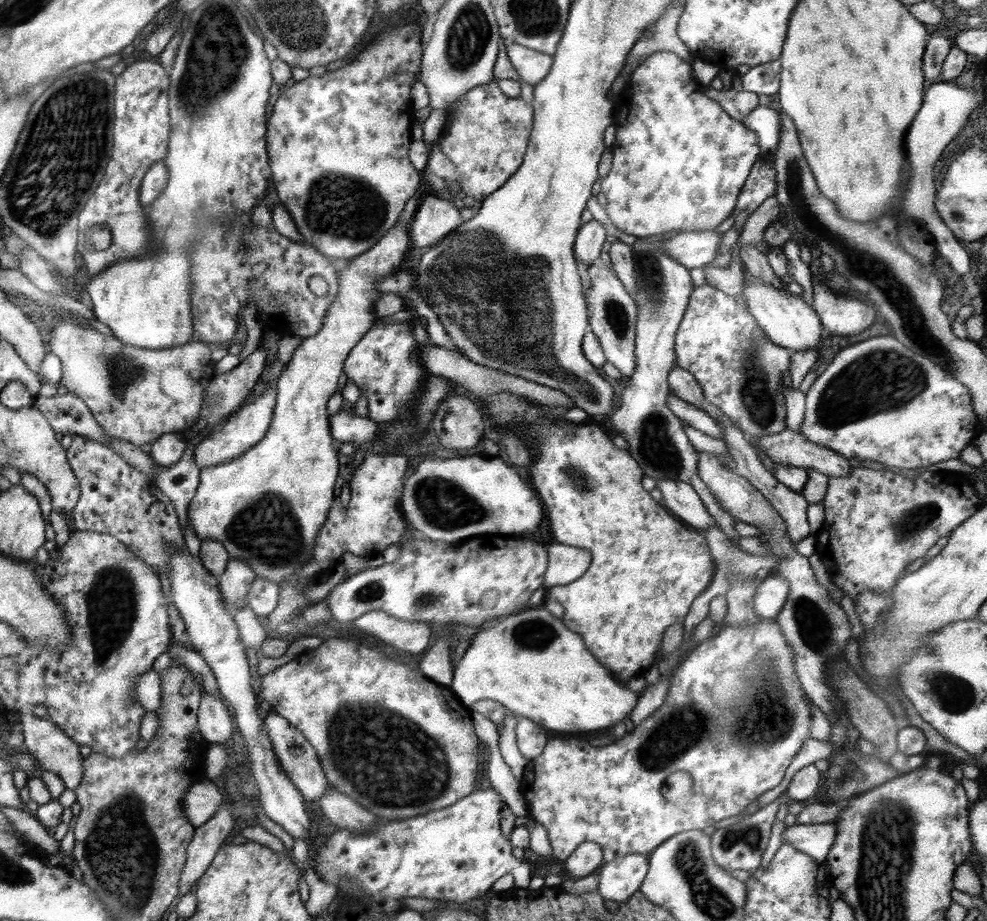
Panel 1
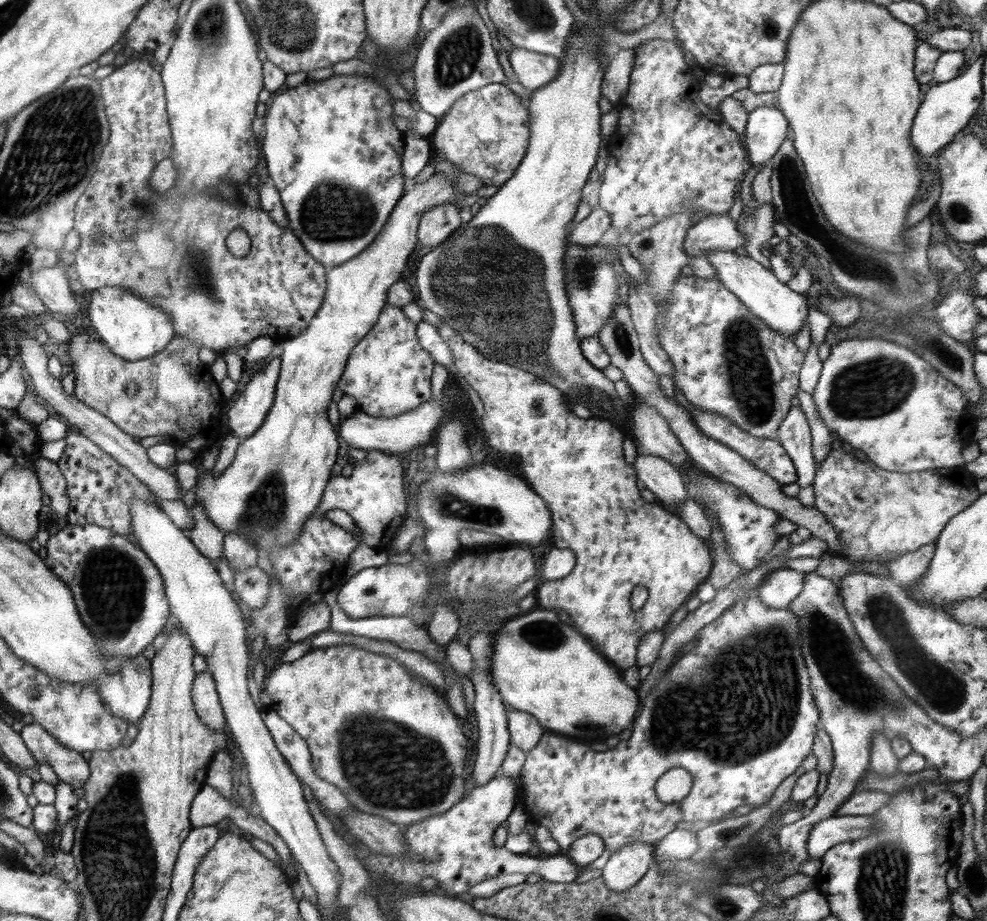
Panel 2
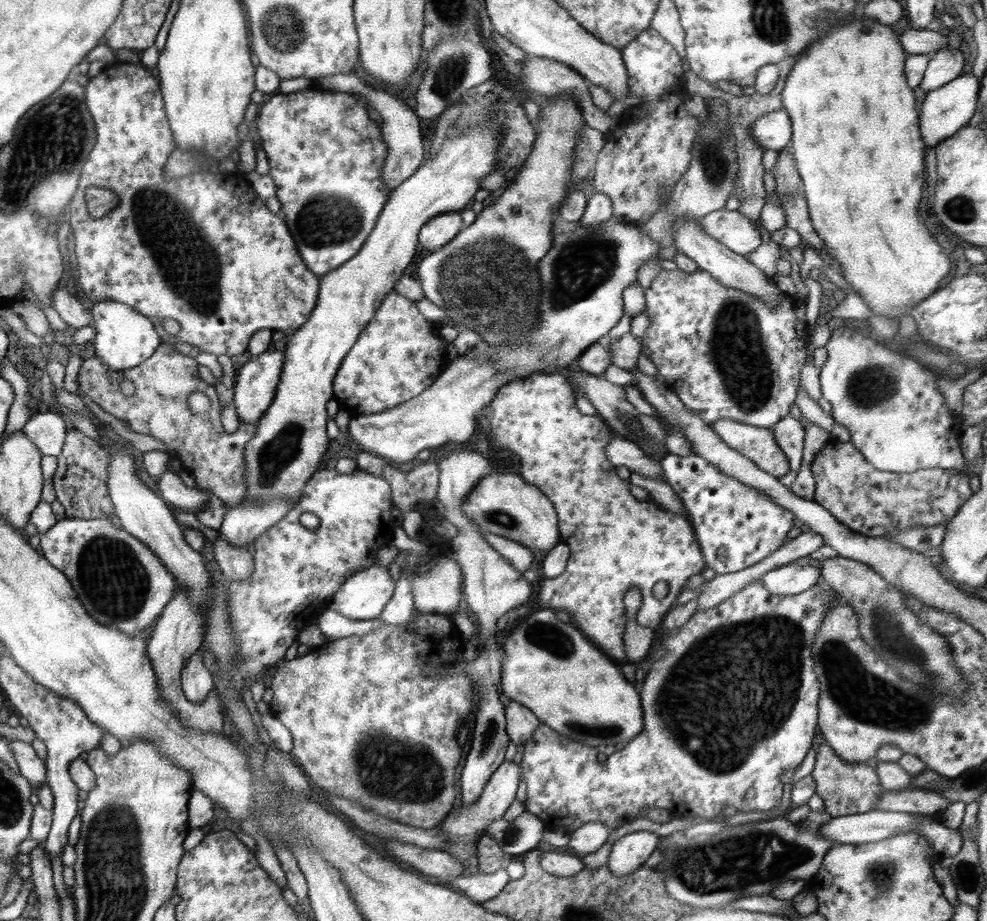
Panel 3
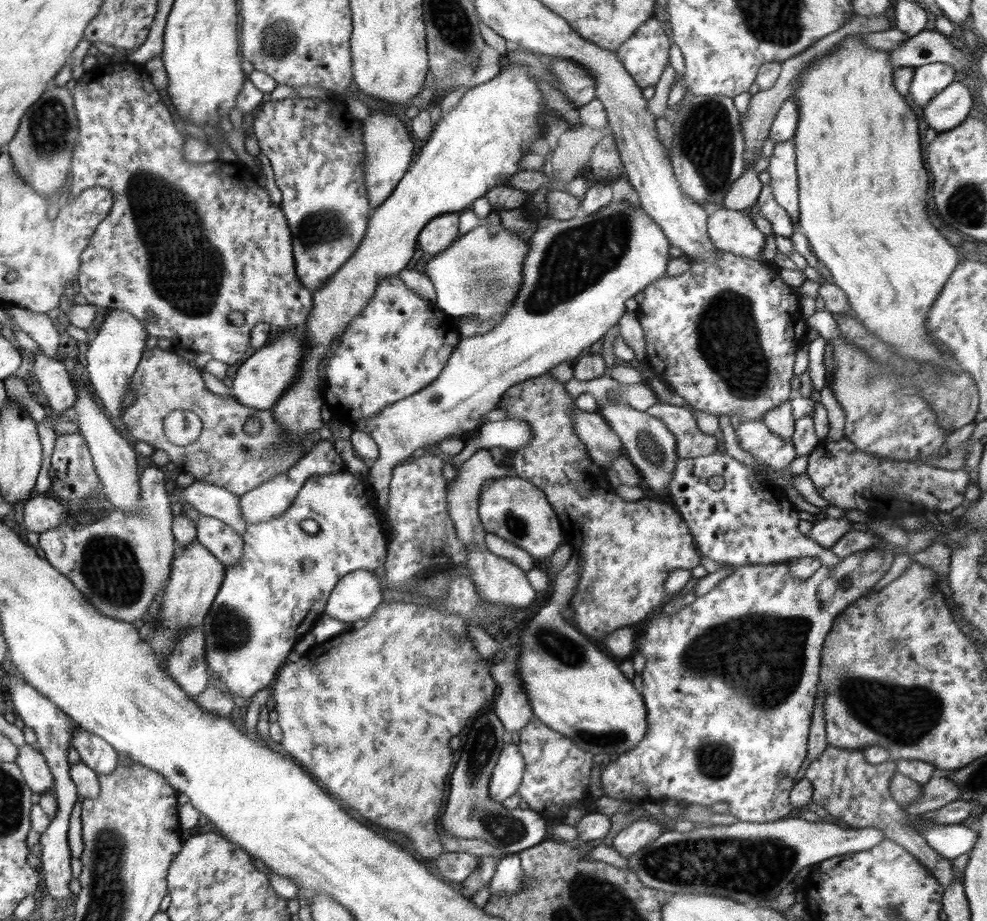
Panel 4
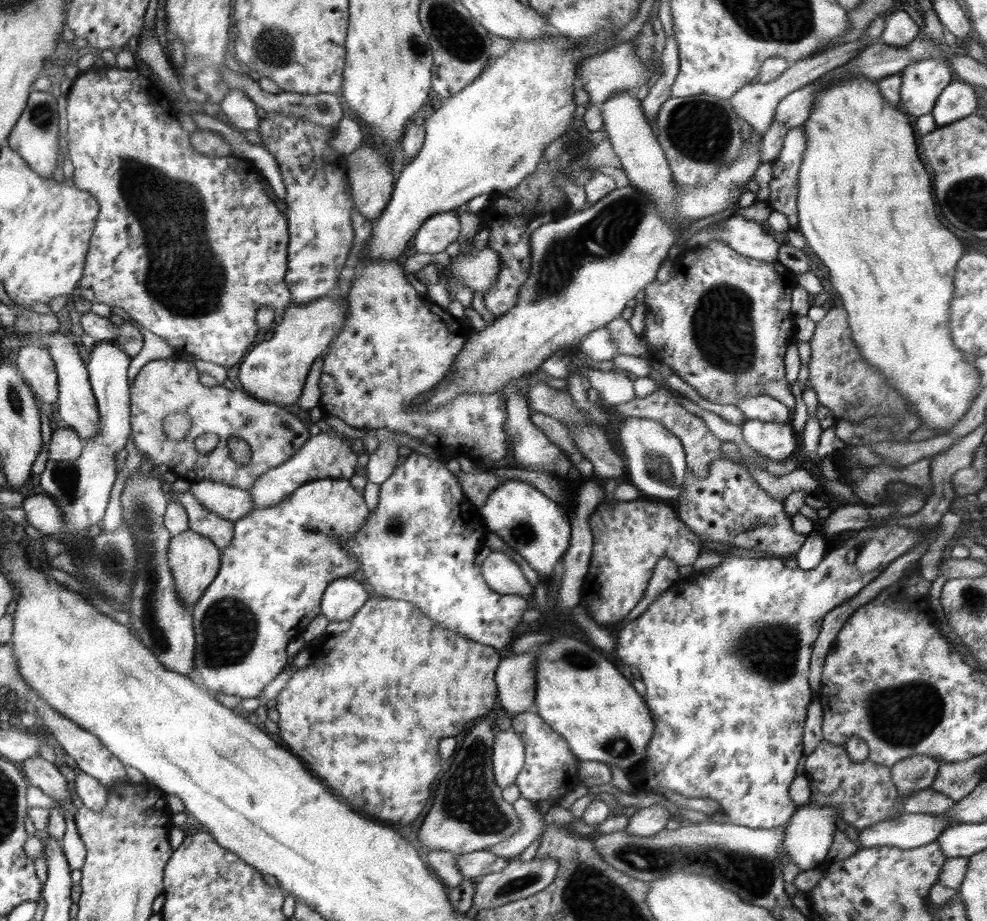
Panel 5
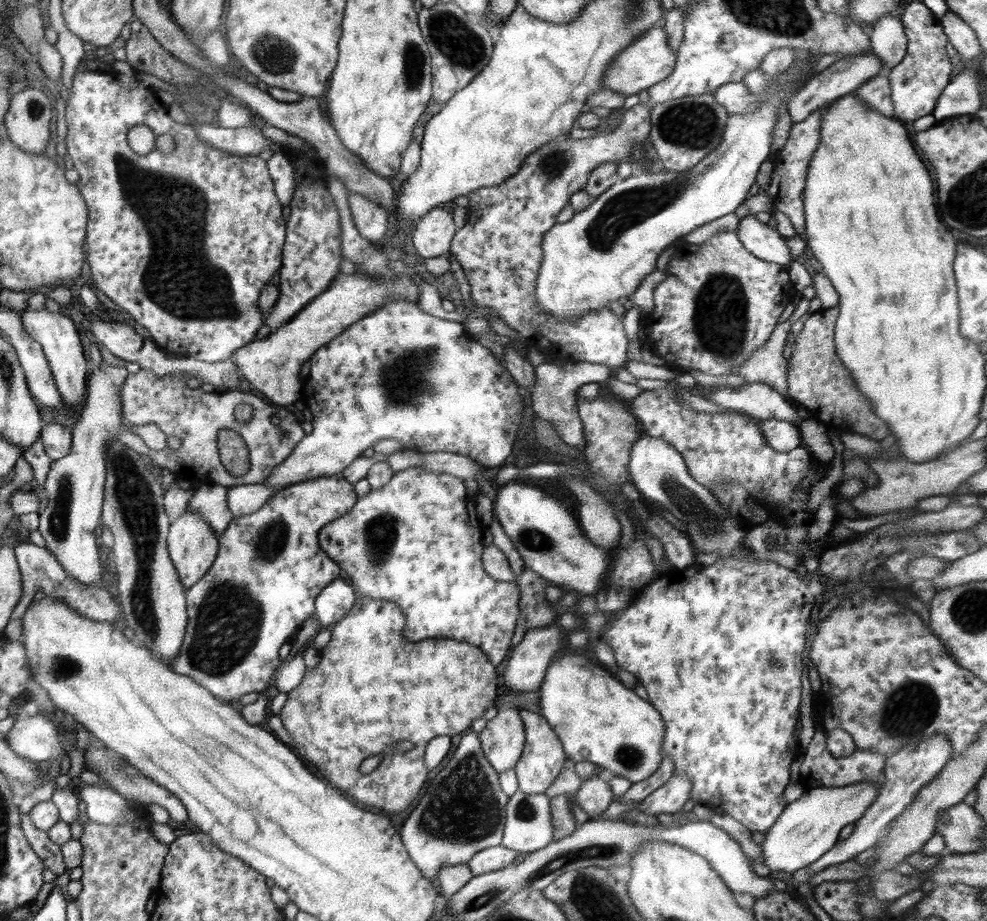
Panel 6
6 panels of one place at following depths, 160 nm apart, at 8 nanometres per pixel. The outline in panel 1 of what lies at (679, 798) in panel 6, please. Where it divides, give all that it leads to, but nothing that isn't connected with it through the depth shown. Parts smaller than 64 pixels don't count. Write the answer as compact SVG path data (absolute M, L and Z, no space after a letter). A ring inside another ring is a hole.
M627 854L603 864L597 871L600 878L597 891L606 902L626 902L639 891L649 870L648 855Z

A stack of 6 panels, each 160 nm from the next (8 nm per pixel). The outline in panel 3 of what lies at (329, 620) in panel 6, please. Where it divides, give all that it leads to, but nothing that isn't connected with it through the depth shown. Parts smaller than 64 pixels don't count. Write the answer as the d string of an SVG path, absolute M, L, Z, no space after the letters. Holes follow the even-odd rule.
M381 565L356 570L332 595L328 608L350 620L378 619L394 594L395 581Z

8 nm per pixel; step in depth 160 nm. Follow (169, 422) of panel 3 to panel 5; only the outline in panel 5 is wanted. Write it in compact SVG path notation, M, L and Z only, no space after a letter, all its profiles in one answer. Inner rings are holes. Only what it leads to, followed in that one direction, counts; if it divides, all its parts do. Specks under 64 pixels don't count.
M158 359L147 362L138 372L136 384L131 390L131 434L134 446L143 456L148 456L155 465L170 470L178 478L187 479L189 482L216 481L225 485L235 486L244 490L250 490L255 480L271 468L284 464L293 454L296 454L311 437L309 429L290 411L283 409L281 405L266 404L256 400L245 391L228 390L222 385L207 388L199 382L197 365L188 361ZM184 411L191 416L193 426L184 440L168 439L163 429L163 420L173 412ZM214 432L218 435L219 442L209 453L202 454L196 451L194 439L197 435ZM236 435L245 440L251 448L251 461L248 464L238 464L230 454L227 440Z

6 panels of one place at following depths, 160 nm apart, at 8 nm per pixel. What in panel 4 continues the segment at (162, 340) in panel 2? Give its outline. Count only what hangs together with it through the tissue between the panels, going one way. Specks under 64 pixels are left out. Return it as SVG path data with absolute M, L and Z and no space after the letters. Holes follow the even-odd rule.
M112 309L105 314L104 323L88 342L86 370L89 372L90 383L100 401L102 400L104 410L110 412L111 420L120 429L123 427L119 417L120 408L122 408L125 394L129 392L132 375L142 359L148 335L144 326L132 317L130 312Z

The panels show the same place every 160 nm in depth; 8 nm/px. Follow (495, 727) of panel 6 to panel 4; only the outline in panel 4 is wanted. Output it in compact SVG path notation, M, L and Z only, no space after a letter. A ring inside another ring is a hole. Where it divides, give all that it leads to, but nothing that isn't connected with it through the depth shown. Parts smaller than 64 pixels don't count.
M504 744L496 767L489 780L490 797L504 803L506 798L517 794L524 774L524 758L516 744Z

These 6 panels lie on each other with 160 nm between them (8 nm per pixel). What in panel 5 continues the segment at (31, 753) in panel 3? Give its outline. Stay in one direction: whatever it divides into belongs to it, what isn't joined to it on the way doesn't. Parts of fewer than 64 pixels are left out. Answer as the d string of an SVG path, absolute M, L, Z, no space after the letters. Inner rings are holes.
M41 757L28 758L23 762L22 768L26 778L28 778L28 785L40 788L44 794L64 807L70 807L68 781L60 774L55 764L51 764Z

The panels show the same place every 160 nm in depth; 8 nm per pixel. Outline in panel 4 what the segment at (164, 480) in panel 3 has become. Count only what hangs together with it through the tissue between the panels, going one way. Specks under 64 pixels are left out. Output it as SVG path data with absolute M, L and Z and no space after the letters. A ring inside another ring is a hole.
M195 481L188 487L176 486L173 500L186 501L206 516L221 520L241 537L246 533L239 496L216 484ZM181 498L181 499L180 499Z

